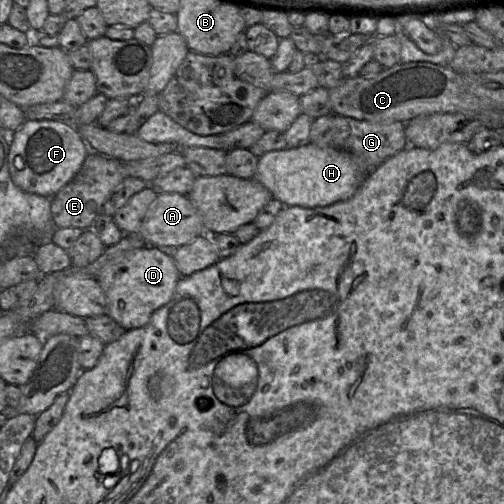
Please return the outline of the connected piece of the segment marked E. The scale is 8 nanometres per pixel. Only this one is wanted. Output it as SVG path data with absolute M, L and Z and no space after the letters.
M90 151L73 179L51 198L51 213L55 228L92 229L104 203L126 178L124 162Z

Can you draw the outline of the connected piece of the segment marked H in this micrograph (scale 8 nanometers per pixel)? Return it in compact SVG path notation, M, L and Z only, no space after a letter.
M308 143L297 148L267 152L258 157L254 177L284 206L315 208L349 199L358 190L366 172L358 159L332 146L318 147Z

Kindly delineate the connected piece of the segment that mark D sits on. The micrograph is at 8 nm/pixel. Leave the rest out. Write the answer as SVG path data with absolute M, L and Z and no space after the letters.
M145 246L123 253L102 268L97 281L107 300L107 315L126 331L145 326L157 309L167 304L173 297L181 275L170 251Z

